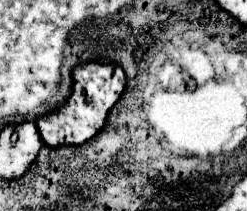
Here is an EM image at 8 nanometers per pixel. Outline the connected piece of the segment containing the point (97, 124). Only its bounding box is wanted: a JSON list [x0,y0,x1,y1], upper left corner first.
[37,62,127,148]

